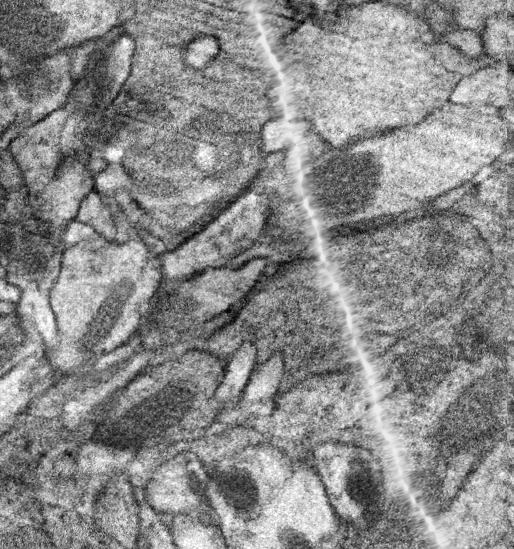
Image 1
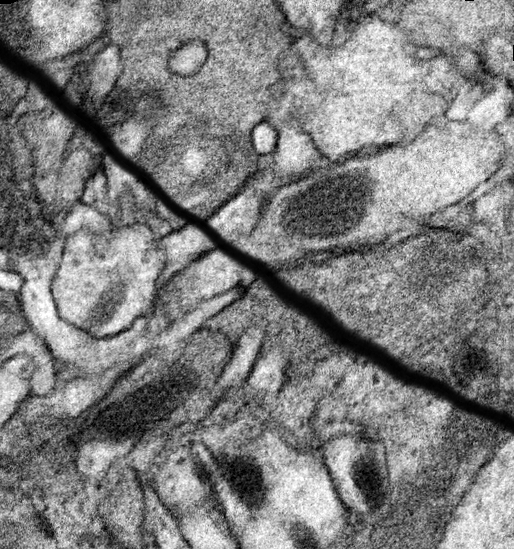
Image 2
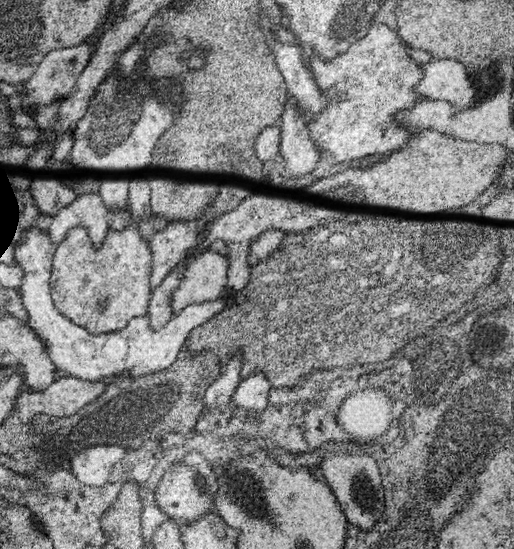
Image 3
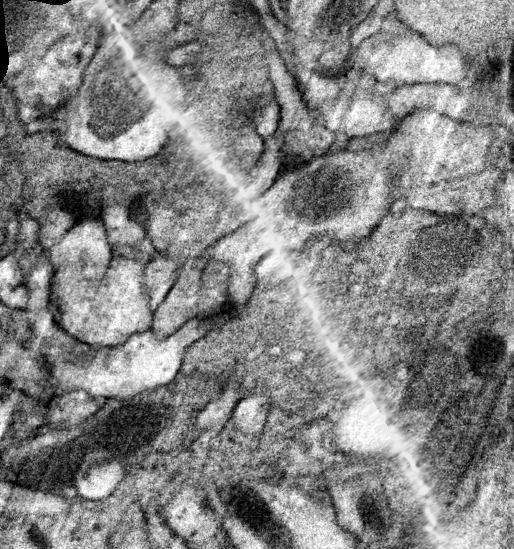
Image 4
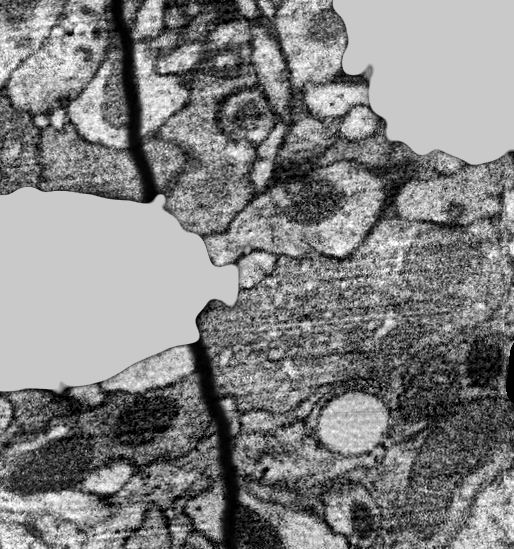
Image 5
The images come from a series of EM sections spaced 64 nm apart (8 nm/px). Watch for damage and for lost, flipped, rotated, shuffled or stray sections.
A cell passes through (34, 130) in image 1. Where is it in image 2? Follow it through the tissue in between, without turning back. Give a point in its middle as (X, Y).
(50, 132)

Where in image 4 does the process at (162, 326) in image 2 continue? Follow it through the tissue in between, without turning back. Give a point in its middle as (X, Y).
(346, 195)

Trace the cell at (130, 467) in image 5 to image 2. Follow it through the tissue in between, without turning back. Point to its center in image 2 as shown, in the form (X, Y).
(95, 455)

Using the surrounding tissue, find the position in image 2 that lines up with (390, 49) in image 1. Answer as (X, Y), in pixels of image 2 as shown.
(387, 64)

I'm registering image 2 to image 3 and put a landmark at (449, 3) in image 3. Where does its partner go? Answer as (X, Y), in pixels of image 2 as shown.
(446, 0)

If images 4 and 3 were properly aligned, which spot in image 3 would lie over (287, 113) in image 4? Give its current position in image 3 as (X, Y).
(288, 135)

